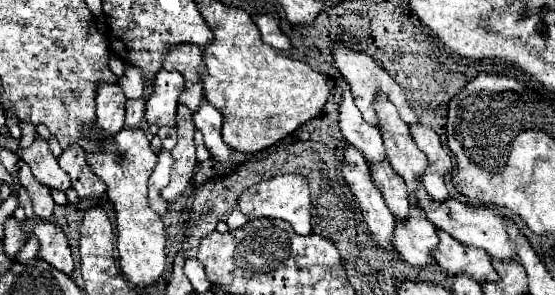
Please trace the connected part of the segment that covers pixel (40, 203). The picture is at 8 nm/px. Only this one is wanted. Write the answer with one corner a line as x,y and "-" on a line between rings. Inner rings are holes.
24,160
18,162
18,172
20,172
20,182
22,186
26,188
26,192
30,194
32,198
32,206
34,206
34,214
42,220
50,218
52,216
52,210
54,210
54,200
50,196
50,190
46,186
42,186
40,182
36,182
36,178
32,176
30,168
26,166

